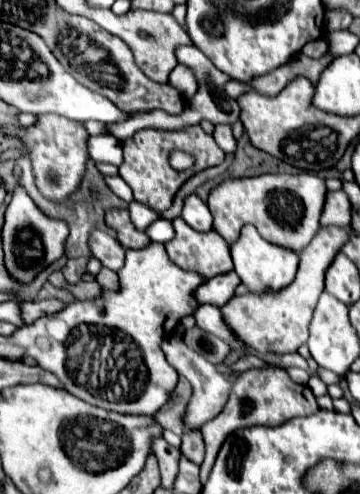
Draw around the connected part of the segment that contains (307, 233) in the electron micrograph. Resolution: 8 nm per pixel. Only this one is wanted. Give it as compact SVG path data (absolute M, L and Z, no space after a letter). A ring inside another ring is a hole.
M270 173L246 179L224 179L208 195L208 207L214 217L214 231L226 239L228 245L238 241L240 229L252 223L258 233L280 247L302 251L318 233L318 219L326 195L324 179L312 173Z

